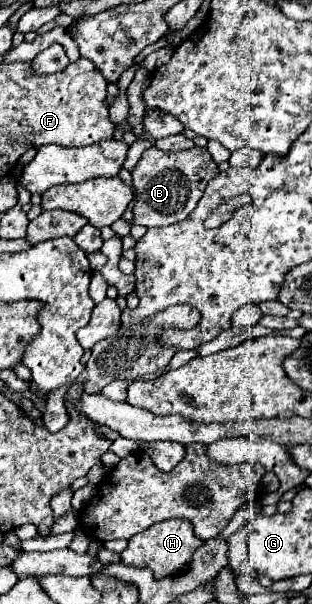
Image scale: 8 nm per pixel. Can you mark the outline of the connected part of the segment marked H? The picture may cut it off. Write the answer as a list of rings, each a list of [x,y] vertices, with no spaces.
[[[169,519],[151,525],[149,529],[131,537],[127,549],[121,553],[121,563],[131,567],[149,567],[157,579],[163,579],[167,575],[173,575],[173,571],[181,571],[191,561],[193,551],[199,545],[203,545],[203,541],[195,537],[193,527],[187,519]]]

